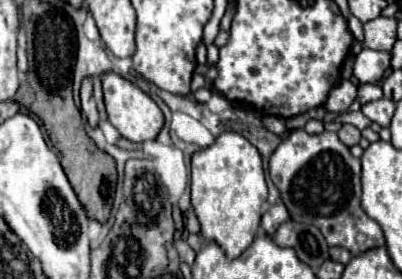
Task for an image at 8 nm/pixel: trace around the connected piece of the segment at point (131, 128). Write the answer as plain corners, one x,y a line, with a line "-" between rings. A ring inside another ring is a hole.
109,71
103,75
103,93
105,93
105,107
107,107
109,121
117,127
117,131
123,137
127,137
129,141
147,141
147,139
155,139
159,135
159,131
163,127
163,111
135,83

